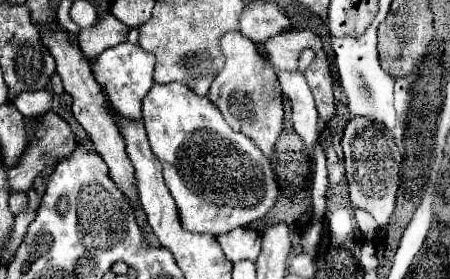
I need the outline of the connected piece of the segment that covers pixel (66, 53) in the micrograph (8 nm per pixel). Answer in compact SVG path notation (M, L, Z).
M40 32L44 38L44 44L48 46L50 54L56 60L56 74L62 78L64 90L72 96L72 108L74 108L74 118L82 124L82 128L88 132L90 140L94 142L98 154L104 158L104 162L110 168L110 176L116 182L116 186L124 192L124 196L130 198L130 202L134 202L138 198L136 194L136 182L134 182L134 168L124 152L124 140L120 136L120 130L116 128L116 122L112 120L108 108L106 108L106 98L100 92L98 82L92 76L90 64L86 60L86 56L82 56L80 48L74 44L68 44L64 40L64 36L44 36L44 32Z

